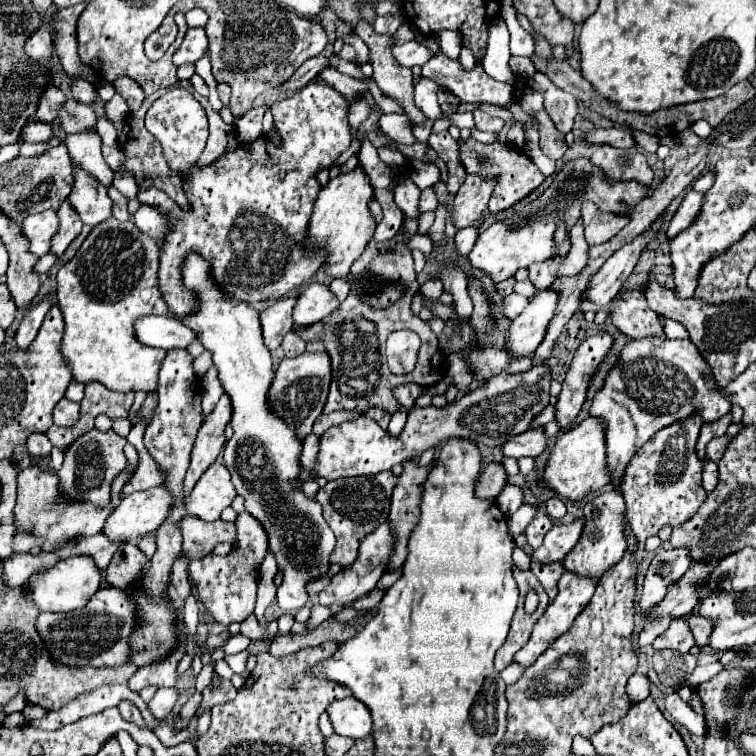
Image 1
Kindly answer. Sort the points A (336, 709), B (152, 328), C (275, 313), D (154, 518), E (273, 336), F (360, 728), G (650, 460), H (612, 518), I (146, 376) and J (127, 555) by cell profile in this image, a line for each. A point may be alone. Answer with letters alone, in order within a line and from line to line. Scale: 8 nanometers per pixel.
A F
B
C E
D
G
H
I
J

